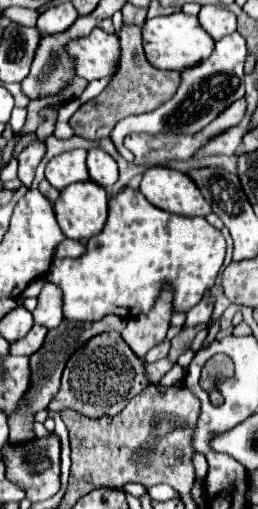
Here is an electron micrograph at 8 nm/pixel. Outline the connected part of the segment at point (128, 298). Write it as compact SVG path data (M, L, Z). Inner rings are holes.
M124 188L110 198L108 222L98 236L88 240L86 256L78 260L54 258L48 280L64 292L66 320L90 322L102 320L108 314L130 320L154 306L164 282L172 282L174 286L174 310L188 312L214 286L224 256L226 240L206 218L186 220L162 212L148 204L140 190Z

